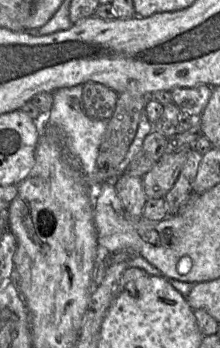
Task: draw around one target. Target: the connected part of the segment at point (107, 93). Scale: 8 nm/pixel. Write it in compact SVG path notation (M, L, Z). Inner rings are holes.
M97 82L83 85L82 101L85 114L93 120L108 121L115 110L118 94Z

